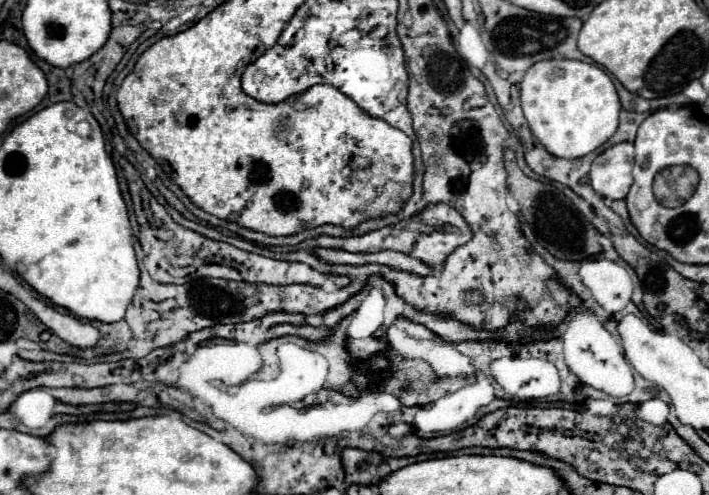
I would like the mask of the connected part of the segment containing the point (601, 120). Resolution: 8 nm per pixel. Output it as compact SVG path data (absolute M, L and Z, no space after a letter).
M549 59L533 65L521 81L521 107L531 133L555 157L577 159L601 147L619 125L621 103L611 77L597 65Z

